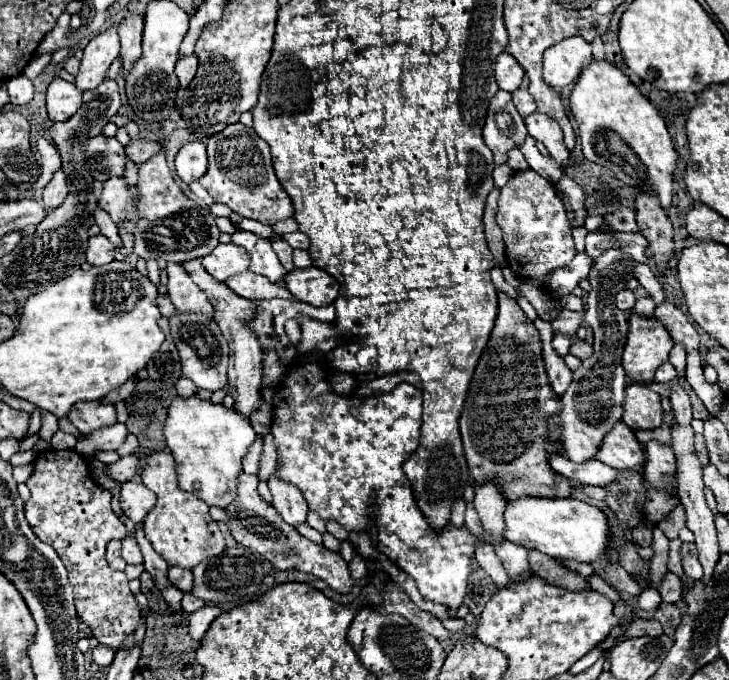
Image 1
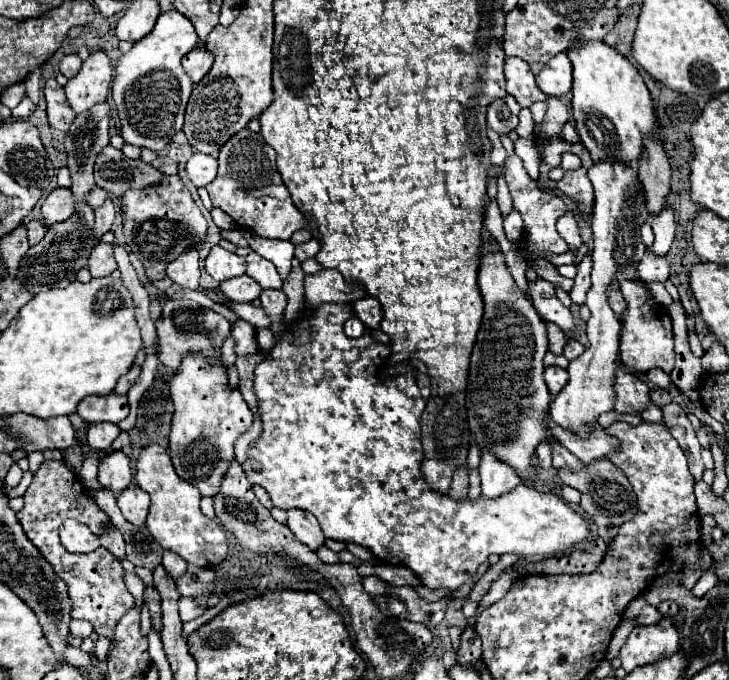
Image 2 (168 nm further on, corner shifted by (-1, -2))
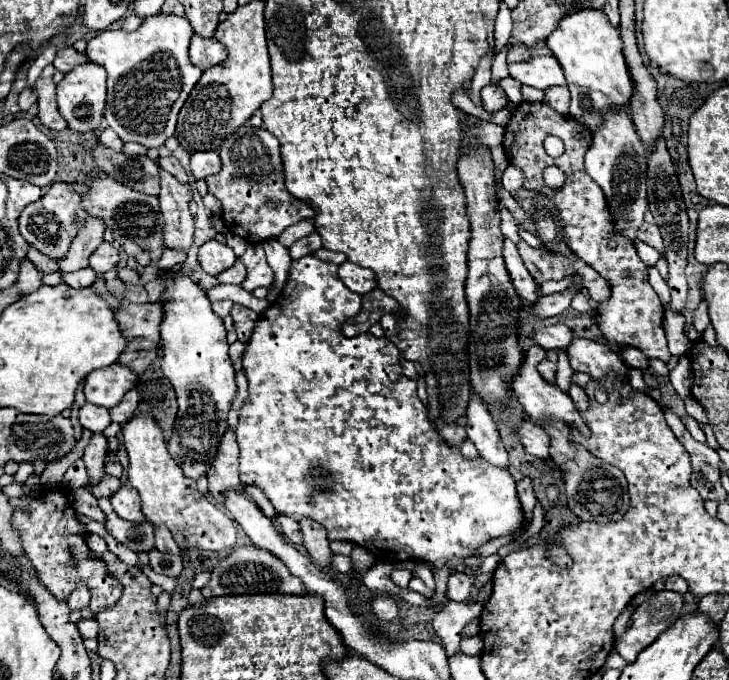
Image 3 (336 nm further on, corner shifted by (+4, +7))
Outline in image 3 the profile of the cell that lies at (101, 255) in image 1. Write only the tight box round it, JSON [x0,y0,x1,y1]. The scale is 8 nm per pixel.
[90,243,120,273]

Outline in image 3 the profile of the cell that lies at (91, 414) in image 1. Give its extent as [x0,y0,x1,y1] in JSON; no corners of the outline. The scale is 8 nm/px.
[84,365,138,409]

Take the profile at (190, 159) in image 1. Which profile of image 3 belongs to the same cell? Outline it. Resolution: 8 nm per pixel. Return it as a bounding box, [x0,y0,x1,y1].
[190,151,222,179]

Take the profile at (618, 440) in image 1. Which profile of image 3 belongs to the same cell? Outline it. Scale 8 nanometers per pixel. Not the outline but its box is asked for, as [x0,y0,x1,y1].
[512,345,588,433]

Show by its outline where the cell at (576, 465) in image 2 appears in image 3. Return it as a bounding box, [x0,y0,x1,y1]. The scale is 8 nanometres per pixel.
[518,421,548,457]

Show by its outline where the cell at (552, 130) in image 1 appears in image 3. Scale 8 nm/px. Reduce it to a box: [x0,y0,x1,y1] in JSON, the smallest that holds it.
[544,87,570,113]

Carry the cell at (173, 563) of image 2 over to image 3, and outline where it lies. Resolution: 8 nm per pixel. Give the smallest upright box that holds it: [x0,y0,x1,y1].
[154,525,180,553]

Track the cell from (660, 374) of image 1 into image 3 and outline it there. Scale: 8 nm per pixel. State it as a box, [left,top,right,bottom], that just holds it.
[622,347,648,369]

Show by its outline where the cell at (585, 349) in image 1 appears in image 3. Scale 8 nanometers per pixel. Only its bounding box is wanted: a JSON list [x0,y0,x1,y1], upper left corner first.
[534,325,572,351]

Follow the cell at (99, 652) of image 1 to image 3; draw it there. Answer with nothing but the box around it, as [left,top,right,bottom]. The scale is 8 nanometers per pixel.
[78,619,98,639]

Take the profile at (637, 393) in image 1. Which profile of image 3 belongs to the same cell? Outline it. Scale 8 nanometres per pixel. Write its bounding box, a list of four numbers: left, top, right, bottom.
[566,335,628,379]

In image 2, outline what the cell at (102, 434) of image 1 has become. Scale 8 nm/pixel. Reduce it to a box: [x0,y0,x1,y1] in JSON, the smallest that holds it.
[87,424,121,450]

